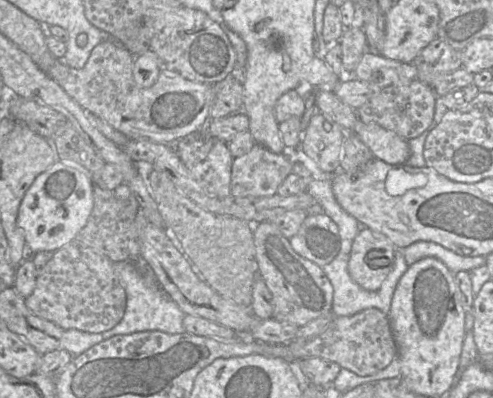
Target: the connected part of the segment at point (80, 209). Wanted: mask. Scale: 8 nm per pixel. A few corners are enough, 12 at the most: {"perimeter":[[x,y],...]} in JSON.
{"perimeter":[[54,163],[18,210],[26,252],[74,241],[93,209],[91,176]]}

